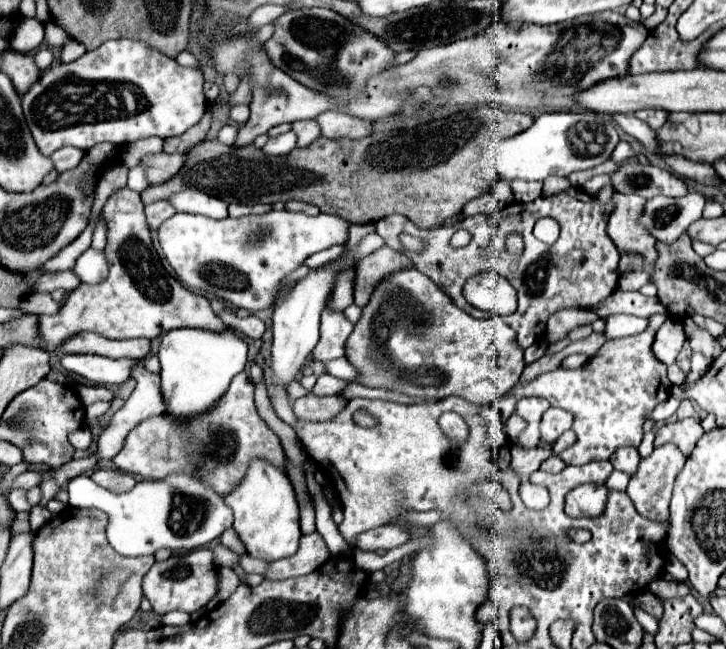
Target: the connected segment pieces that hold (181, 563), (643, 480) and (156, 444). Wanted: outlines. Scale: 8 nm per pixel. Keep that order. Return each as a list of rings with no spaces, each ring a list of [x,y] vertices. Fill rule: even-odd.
[[[195,549],[187,555],[171,557],[165,563],[155,563],[143,577],[143,593],[151,601],[155,615],[165,615],[169,611],[193,613],[205,607],[215,597],[217,589],[219,589],[219,577],[211,549]]]
[[[665,443],[657,447],[649,457],[641,459],[637,473],[631,477],[627,485],[627,495],[635,503],[635,509],[643,515],[649,517],[651,521],[667,521],[669,519],[669,501],[671,501],[671,491],[673,491],[673,481],[677,473],[685,465],[685,455],[671,443]]]
[[[243,371],[231,381],[229,391],[217,407],[193,419],[191,425],[189,421],[177,421],[165,415],[141,421],[141,425],[125,437],[123,449],[113,457],[115,467],[125,473],[141,475],[141,479],[163,479],[169,473],[187,471],[193,461],[191,453],[195,453],[197,459],[205,461],[205,467],[209,469],[207,481],[219,495],[231,493],[241,483],[241,477],[245,477],[245,469],[249,469],[249,461],[253,461],[253,457],[261,457],[263,461],[277,465],[277,469],[287,471],[287,455],[281,439],[259,417],[253,403],[253,389],[255,385]]]

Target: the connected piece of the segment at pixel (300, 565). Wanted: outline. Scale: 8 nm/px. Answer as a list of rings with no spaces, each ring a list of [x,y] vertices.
[[[315,531],[311,535],[301,537],[301,545],[299,545],[299,551],[295,555],[269,563],[267,579],[281,581],[281,579],[313,573],[327,559],[329,559],[329,549],[325,545],[323,537]]]

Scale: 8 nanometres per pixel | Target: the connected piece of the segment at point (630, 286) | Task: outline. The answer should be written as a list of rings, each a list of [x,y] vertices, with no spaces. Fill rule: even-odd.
[[[649,272],[630,273],[620,278],[620,289],[623,291],[638,291],[643,285],[649,283],[651,274]]]

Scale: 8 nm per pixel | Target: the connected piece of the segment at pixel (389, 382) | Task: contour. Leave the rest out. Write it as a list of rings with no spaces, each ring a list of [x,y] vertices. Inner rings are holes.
[[[401,269],[379,281],[375,291],[371,293],[369,303],[363,307],[353,333],[347,339],[345,357],[359,371],[357,383],[363,383],[367,387],[383,387],[407,393],[411,397],[433,399],[455,395],[469,403],[482,405],[481,419],[493,435],[504,434],[497,401],[519,381],[525,369],[523,351],[515,343],[515,331],[511,327],[499,327],[499,323],[483,323],[483,319],[475,319],[465,311],[453,311],[449,297],[417,269]],[[409,301],[417,305],[407,307]]]

